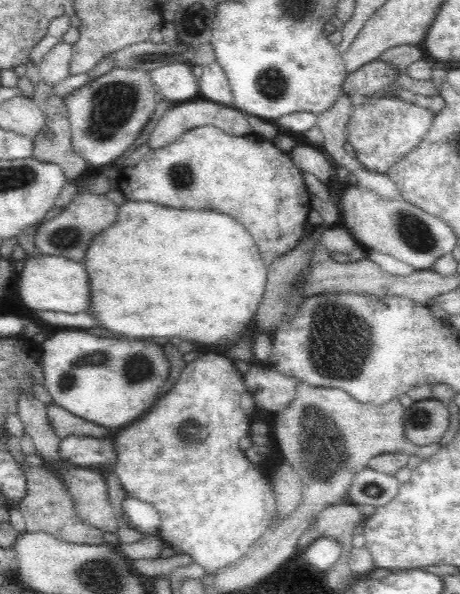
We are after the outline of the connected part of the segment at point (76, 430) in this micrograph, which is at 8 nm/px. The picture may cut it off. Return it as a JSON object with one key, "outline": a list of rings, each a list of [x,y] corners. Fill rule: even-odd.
{"outline":[[[51,403],[46,405],[47,418],[52,429],[59,438],[65,438],[71,434],[77,436],[91,436],[93,438],[109,437],[114,434],[111,428],[99,426],[94,422],[87,422],[74,414],[67,412],[62,406]]]}

